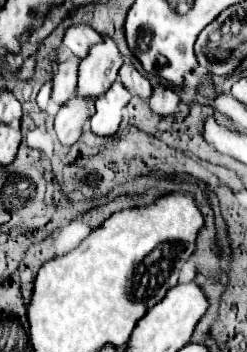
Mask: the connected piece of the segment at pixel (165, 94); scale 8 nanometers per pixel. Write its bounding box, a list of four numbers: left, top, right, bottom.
[148,84,180,114]

